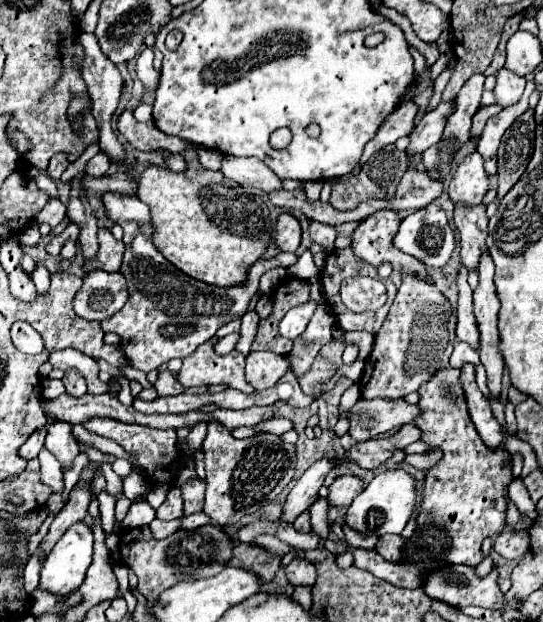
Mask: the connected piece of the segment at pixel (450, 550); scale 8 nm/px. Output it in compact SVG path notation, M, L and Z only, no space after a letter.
M444 368L444 370L440 370L440 372L432 378L432 382L434 382L434 388L432 388L434 392L438 392L440 386L442 386L442 388L454 386L456 392L458 392L458 396L456 396L456 404L420 404L420 402L418 402L420 410L424 410L424 414L420 414L420 418L416 418L416 426L420 426L420 430L424 430L422 440L424 440L430 448L432 448L432 446L438 446L438 448L444 452L444 456L442 456L442 460L440 460L434 468L430 468L430 470L426 472L426 482L424 482L424 502L422 502L420 512L418 512L418 516L416 516L418 528L416 528L414 536L408 540L408 562L402 562L400 566L396 566L396 564L390 564L390 562L383 559L376 551L366 550L366 548L352 548L352 546L346 546L346 550L354 554L354 564L356 564L356 566L362 566L362 568L366 568L366 570L370 568L372 574L376 574L378 578L384 578L384 580L388 580L390 584L400 586L400 588L420 588L420 574L424 574L424 570L430 570L430 566L436 566L436 562L452 562L452 564L460 562L460 564L472 564L472 566L474 566L474 564L480 564L482 558L484 558L484 556L482 556L482 542L484 542L486 536L498 536L498 534L504 530L504 516L506 516L506 508L508 508L508 498L506 498L506 492L504 492L504 474L502 474L502 468L496 468L496 458L500 458L500 448L488 448L488 446L480 440L480 436L478 436L478 432L476 432L476 428L474 428L470 416L468 416L468 408L466 408L466 402L464 402L464 394L462 394L462 390L460 390L460 382L458 382L458 370L456 370L456 368Z

